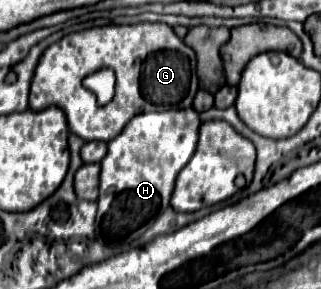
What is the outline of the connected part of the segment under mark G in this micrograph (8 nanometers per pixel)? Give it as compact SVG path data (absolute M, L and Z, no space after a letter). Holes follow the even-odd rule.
M136 24L136 26L100 26L64 36L60 42L52 44L40 64L36 66L32 86L30 86L30 110L44 110L48 106L58 106L66 112L70 132L82 140L102 140L110 142L116 138L124 126L144 110L146 100L160 110L168 108L190 108L198 92L196 74L196 54L188 48L170 26L166 24ZM144 62L144 66L142 66ZM102 68L112 68L116 74L116 94L114 98L98 106L96 96L82 86L82 80ZM142 70L142 78L140 78Z

